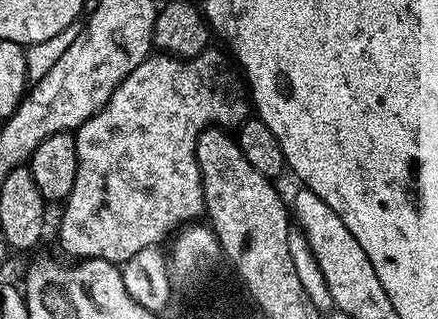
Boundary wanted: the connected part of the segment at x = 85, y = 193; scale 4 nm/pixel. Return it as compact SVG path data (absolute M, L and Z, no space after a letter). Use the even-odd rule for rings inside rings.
M207 50L196 57L188 57L186 59L165 54L151 54L147 56L144 62L140 62L140 66L136 66L136 70L132 70L132 74L128 74L128 78L124 78L124 82L120 82L120 86L116 86L112 98L108 98L106 105L95 116L88 118L88 122L84 122L76 129L74 132L76 158L78 159L76 182L72 182L72 194L61 205L62 221L58 224L58 240L62 243L63 250L68 255L74 256L70 258L73 258L75 261L107 260L121 266L128 258L132 258L132 254L137 254L139 250L144 250L145 248L161 245L163 243L161 240L165 236L167 238L173 237L179 228L195 223L205 213L204 186L200 178L200 166L196 162L198 135L204 129L212 127L227 130L237 129L238 125L247 120L252 112L252 104L248 99L247 89L240 79L239 69L231 63L227 53L225 51L222 52Z

